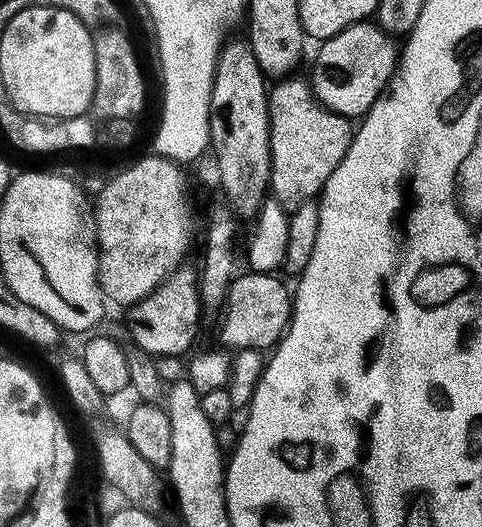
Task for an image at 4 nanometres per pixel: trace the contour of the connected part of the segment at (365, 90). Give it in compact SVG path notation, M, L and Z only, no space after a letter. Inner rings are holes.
M375 21L350 24L336 36L325 39L316 48L310 86L314 97L326 109L339 115L363 117L379 95L388 90L388 82L396 71L398 43Z

